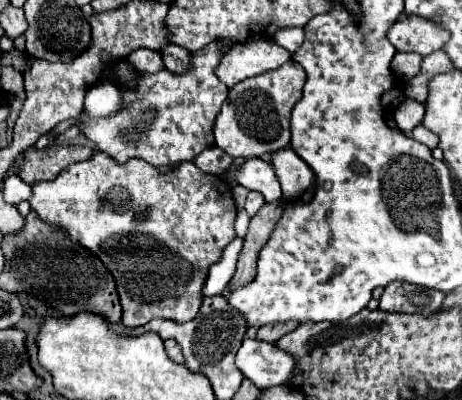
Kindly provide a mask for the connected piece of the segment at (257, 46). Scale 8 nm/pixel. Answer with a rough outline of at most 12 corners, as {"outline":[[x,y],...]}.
{"outline":[[270,39],[234,45],[218,63],[226,87],[274,71],[290,53]]}

